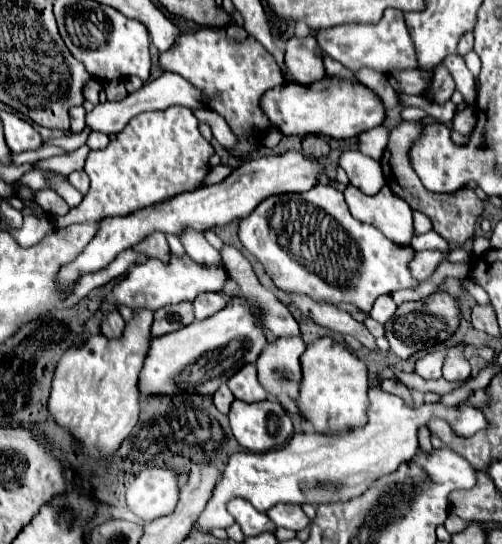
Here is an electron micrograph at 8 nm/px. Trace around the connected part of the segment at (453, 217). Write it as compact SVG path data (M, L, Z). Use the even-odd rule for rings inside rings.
M401 121L391 131L389 143L387 143L387 147L383 151L383 157L381 157L381 167L383 167L383 173L385 173L387 185L391 187L391 191L395 195L405 199L411 205L411 209L417 209L417 211L425 213L431 219L433 231L437 231L447 243L463 245L465 241L473 239L473 235L475 235L475 225L477 225L477 221L483 213L483 201L477 197L475 189L471 189L471 187L463 187L455 193L431 193L423 187L421 179L417 177L417 173L413 171L411 161L409 161L411 145L421 137L421 133L423 133L423 123L421 121Z

